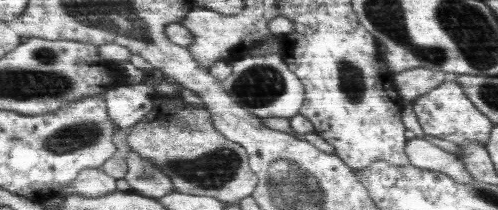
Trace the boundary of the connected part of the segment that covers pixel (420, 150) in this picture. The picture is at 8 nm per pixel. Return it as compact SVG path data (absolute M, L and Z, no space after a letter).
M419 137L411 138L406 143L405 152L409 156L410 165L446 173L462 183L474 179L468 174L462 160L456 155L446 152Z

